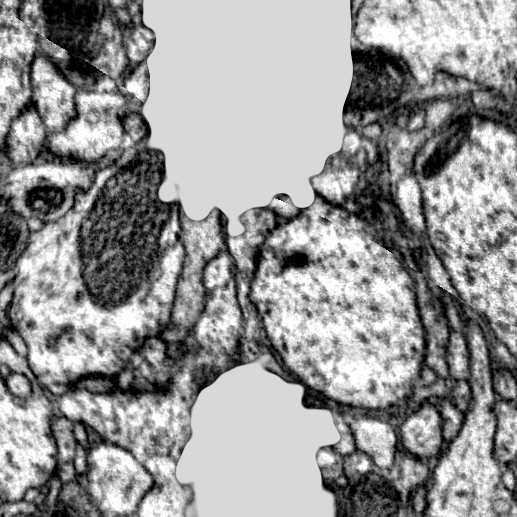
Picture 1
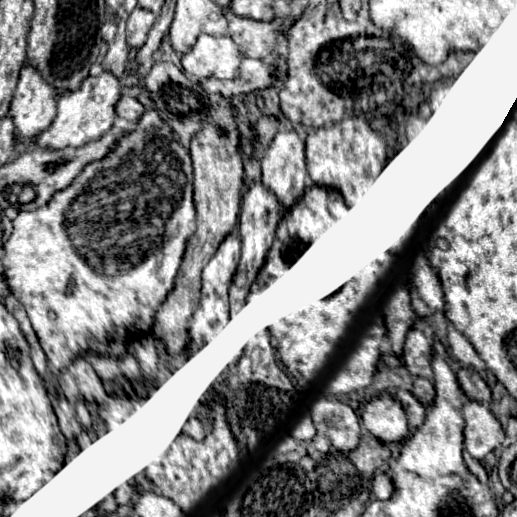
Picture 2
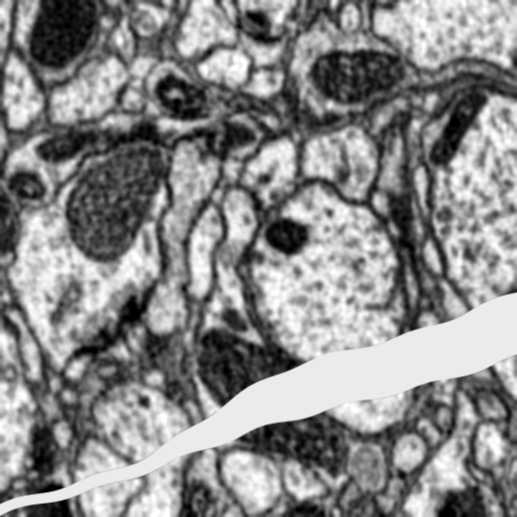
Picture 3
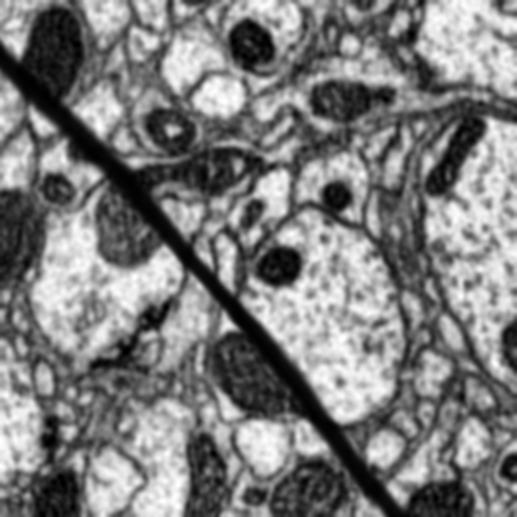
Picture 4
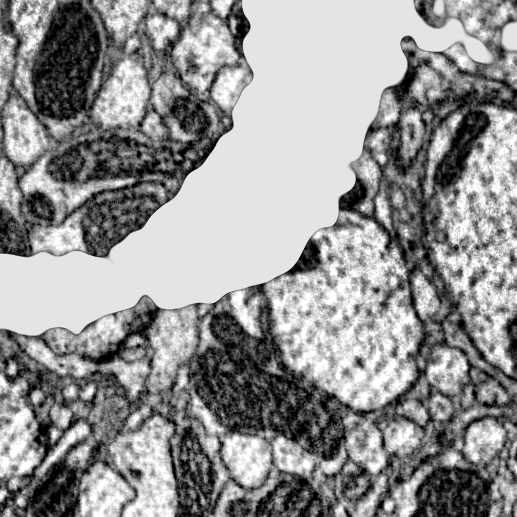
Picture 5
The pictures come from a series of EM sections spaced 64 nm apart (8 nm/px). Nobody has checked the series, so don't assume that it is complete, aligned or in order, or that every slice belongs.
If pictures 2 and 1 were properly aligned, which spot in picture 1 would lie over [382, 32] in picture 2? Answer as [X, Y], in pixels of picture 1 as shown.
[372, 51]

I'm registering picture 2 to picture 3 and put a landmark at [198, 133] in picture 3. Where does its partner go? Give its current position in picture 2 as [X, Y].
[211, 139]

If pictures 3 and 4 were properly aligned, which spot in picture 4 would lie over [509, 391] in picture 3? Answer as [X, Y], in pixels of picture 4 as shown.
[494, 374]

